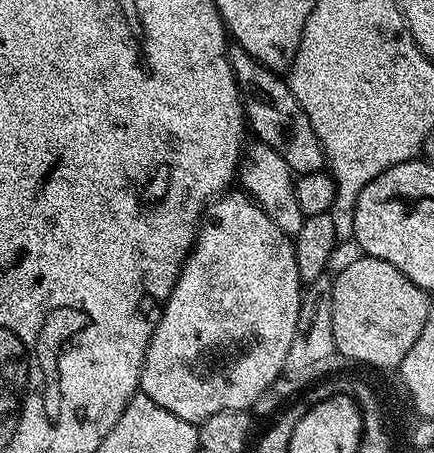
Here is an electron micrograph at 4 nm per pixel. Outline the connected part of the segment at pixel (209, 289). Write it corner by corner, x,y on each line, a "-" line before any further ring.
226,192
206,205
205,212
201,216
201,225
197,227
197,239
193,242
193,250
187,256
187,260
179,272
171,296
162,305
161,319
157,321
157,326
149,338
145,363
141,369
140,393
155,400
155,404
167,408
167,412
194,424
199,424
207,416
215,416
215,412
252,408
259,396
262,396
268,386
285,370
287,348
291,348
291,336
295,336
295,324
299,320
303,283
299,276
299,268
295,264
292,237
279,232
279,228
275,228
275,224
271,224
267,212
263,212
263,208
257,205
248,194
233,193

